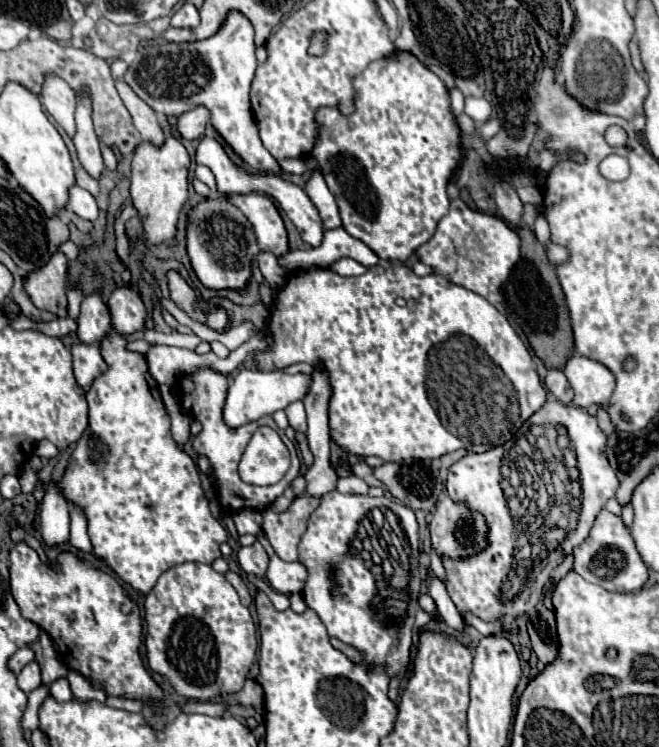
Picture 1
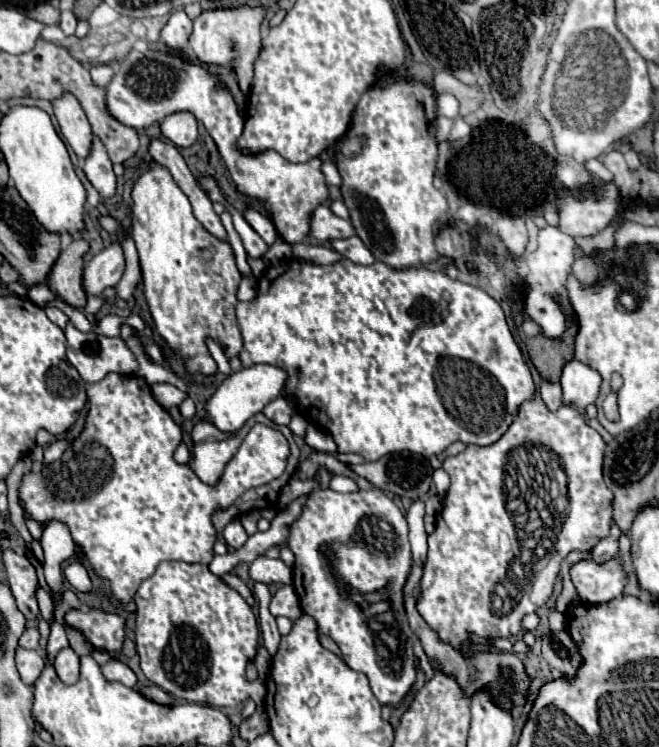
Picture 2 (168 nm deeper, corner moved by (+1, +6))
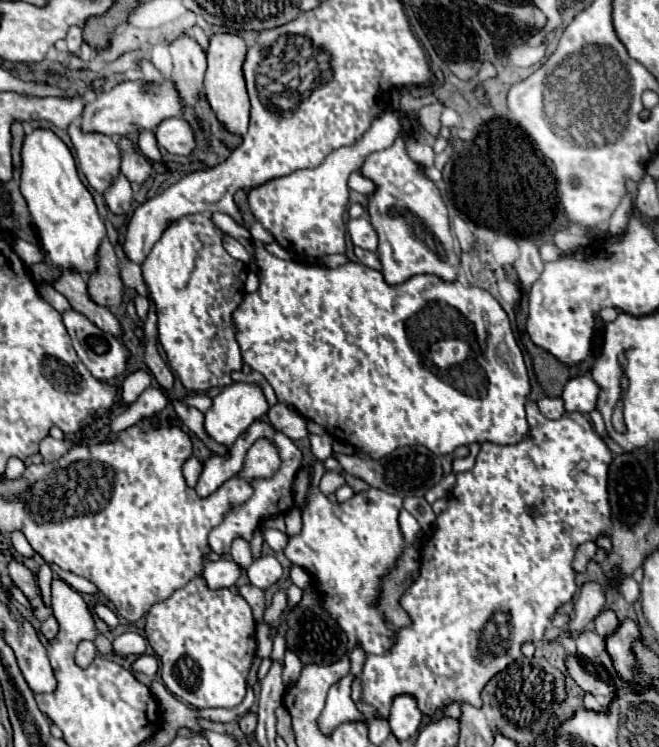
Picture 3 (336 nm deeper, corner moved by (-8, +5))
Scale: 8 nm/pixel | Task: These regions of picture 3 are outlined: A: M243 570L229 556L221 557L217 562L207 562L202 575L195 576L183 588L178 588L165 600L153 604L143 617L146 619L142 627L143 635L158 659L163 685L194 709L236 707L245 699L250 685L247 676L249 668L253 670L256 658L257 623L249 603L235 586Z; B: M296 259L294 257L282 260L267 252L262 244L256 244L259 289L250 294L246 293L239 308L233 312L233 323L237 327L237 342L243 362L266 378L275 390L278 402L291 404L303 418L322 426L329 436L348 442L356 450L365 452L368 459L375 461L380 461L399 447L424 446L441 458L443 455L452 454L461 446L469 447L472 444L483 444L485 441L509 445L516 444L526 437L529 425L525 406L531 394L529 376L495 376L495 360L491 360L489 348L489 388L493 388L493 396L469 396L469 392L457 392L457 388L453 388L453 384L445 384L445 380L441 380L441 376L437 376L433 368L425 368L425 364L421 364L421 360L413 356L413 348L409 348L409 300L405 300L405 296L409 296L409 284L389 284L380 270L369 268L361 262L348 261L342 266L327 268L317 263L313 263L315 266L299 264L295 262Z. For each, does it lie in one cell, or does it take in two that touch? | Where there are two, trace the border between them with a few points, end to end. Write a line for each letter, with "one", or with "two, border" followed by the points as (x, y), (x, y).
A: two, border (202, 575), (201, 577), (204, 581), (213, 589), (218, 587), (235, 588)
B: one

